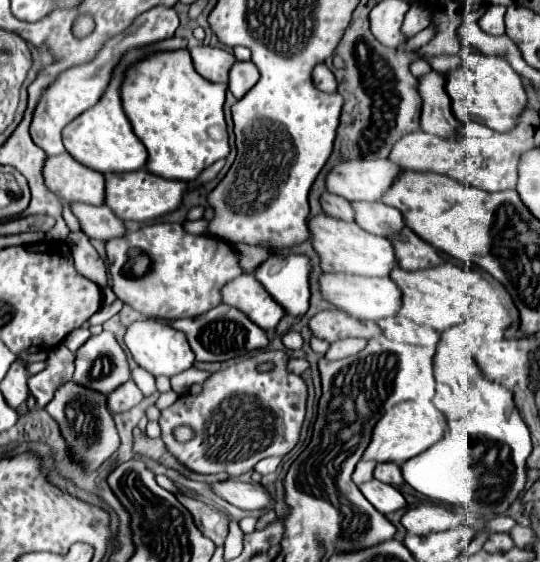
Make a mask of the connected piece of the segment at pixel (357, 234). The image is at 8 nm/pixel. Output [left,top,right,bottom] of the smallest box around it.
[309,213,397,277]

